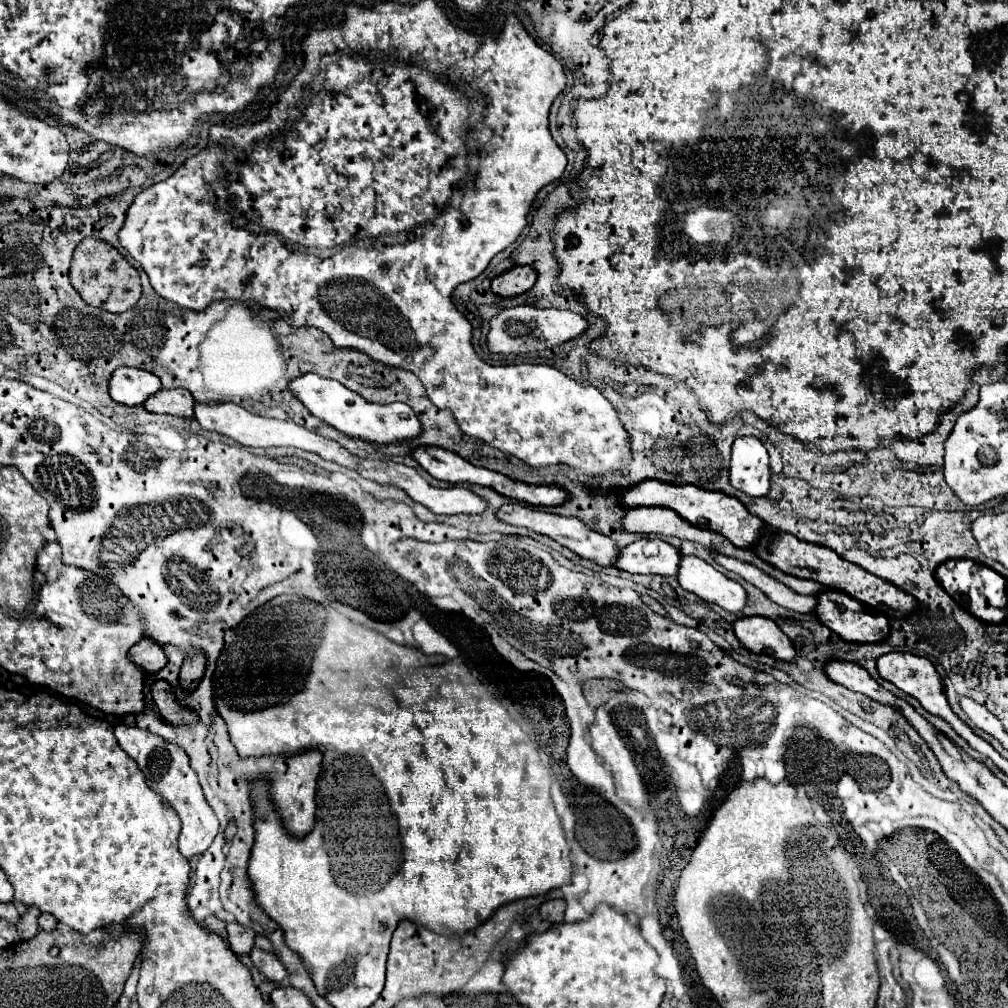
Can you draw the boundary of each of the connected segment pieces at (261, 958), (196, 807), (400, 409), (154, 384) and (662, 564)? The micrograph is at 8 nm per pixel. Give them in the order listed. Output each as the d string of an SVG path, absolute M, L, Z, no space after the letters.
M254 948L254 950L250 952L250 958L252 958L252 964L254 964L270 982L280 984L280 982L286 978L286 970L284 970L282 962L280 962L274 954Z
M118 724L114 728L116 740L120 744L120 748L132 756L136 760L136 764L140 766L140 770L146 776L146 782L152 790L156 790L158 794L162 794L162 798L176 810L176 814L182 820L182 832L180 832L180 852L186 858L198 856L202 854L214 840L214 836L218 834L218 818L212 812L212 808L208 806L202 786L198 782L196 772L190 766L190 758L188 754L174 742L166 742L164 738L142 730L142 728L132 728L126 724Z
M304 374L296 380L292 380L290 388L314 416L318 416L320 420L328 422L330 426L334 426L336 430L340 430L352 438L362 438L370 444L390 446L390 444L410 442L422 434L422 424L418 422L416 414L402 402L382 404L382 406L370 404L356 392L342 386L338 380L320 378L316 374Z
M118 368L110 380L110 396L124 406L140 406L162 390L160 378L140 368Z
M642 538L632 542L628 548L620 550L620 560L614 564L620 570L630 574L658 574L658 576L676 576L680 568L682 554L672 544L654 538Z

